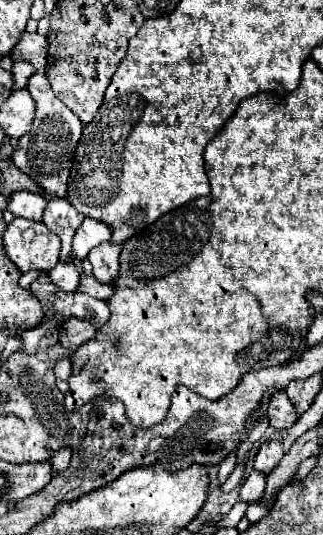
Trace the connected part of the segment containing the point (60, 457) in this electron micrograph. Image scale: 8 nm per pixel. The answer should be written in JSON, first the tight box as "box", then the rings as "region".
{"box":[49,448,71,476],"region":[[[61,448],[61,450],[57,450],[57,452],[49,458],[49,462],[51,462],[51,466],[53,466],[53,476],[59,474],[59,472],[63,472],[63,470],[69,466],[69,458],[71,458],[71,450],[69,450],[69,448]]]}

